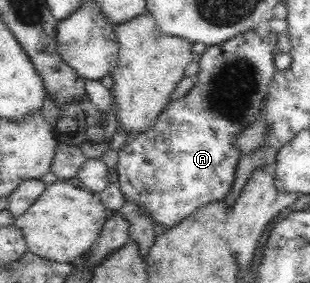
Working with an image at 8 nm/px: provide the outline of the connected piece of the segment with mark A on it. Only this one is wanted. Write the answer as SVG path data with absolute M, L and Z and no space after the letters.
M241 32L229 41L206 46L198 61L198 81L190 91L169 102L149 131L129 138L125 147L118 151L117 178L123 199L151 218L157 235L181 223L206 204L222 202L233 186L239 157L232 139L239 130L261 118L260 105L274 74L271 51L277 50L276 39L275 33L273 37L255 37L251 33Z

